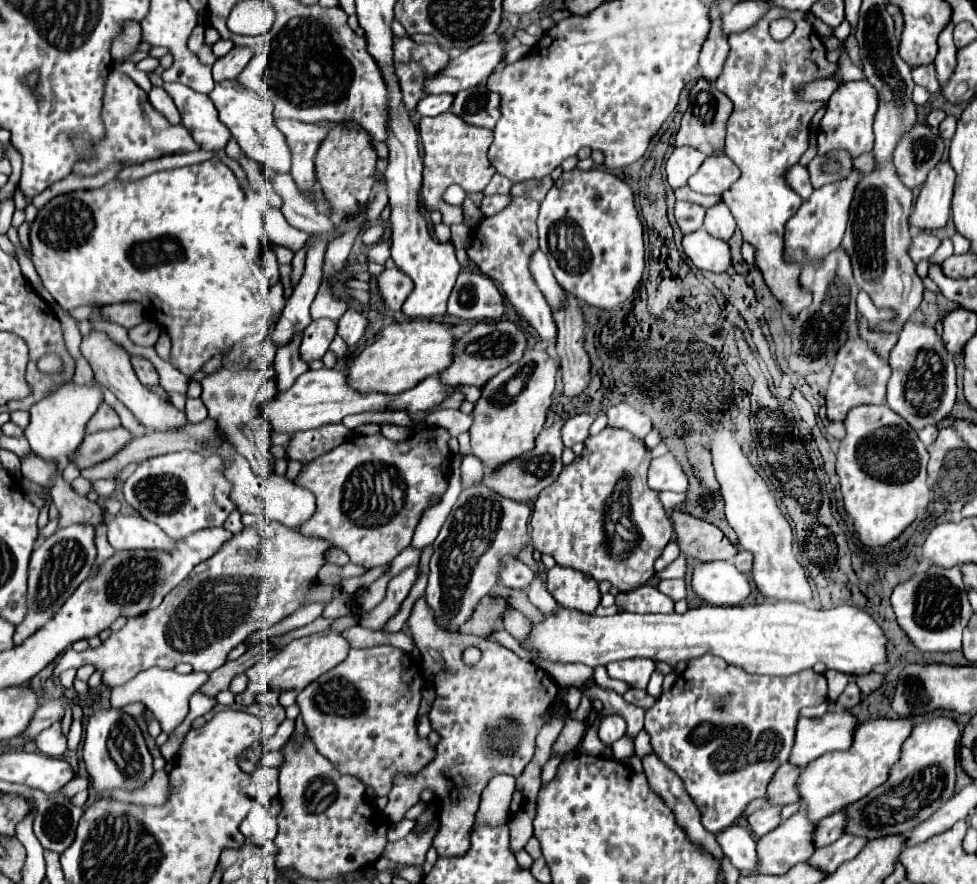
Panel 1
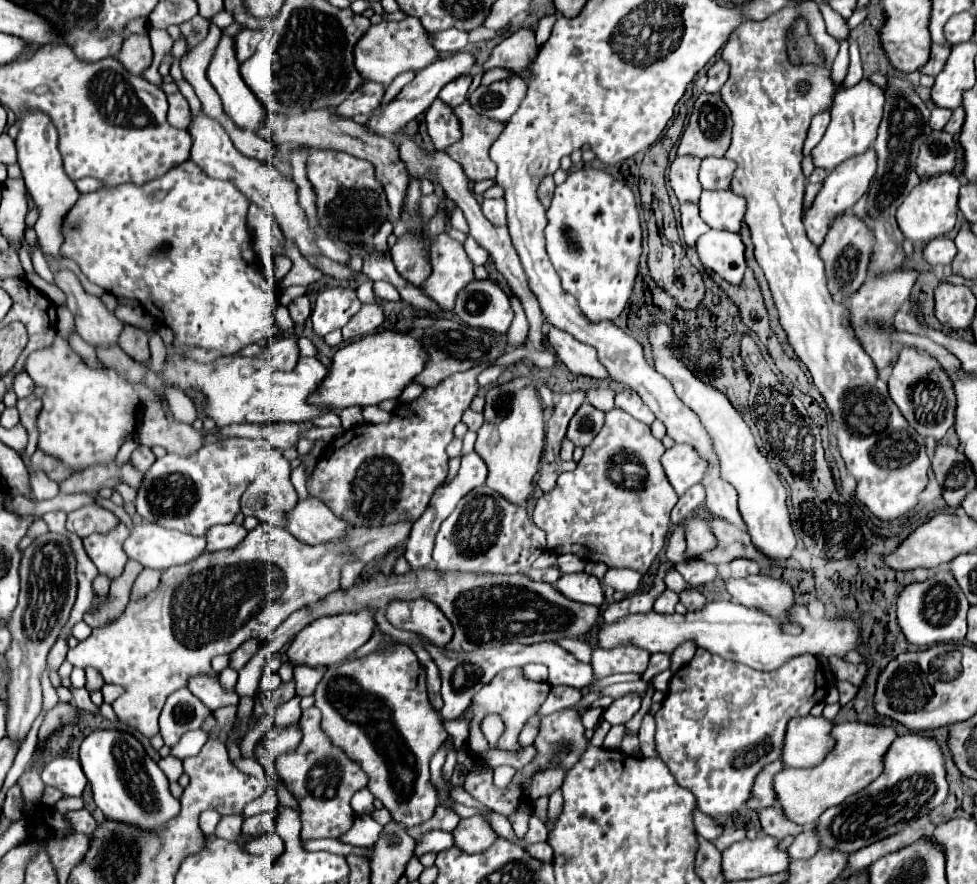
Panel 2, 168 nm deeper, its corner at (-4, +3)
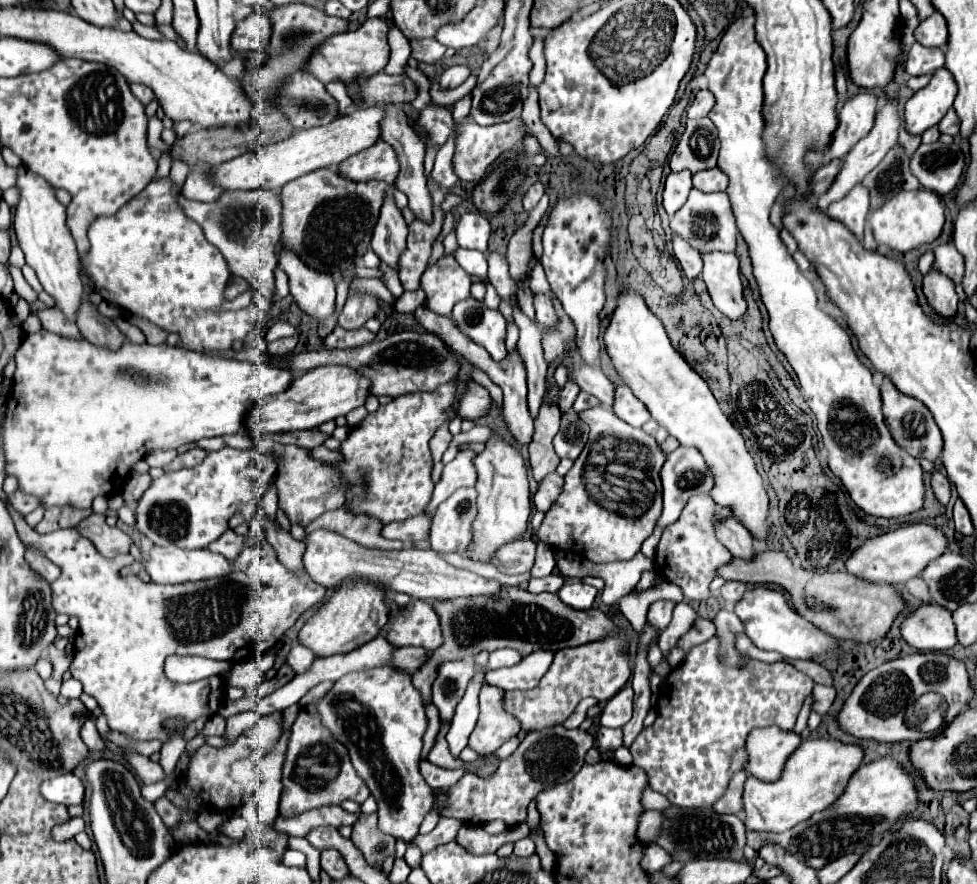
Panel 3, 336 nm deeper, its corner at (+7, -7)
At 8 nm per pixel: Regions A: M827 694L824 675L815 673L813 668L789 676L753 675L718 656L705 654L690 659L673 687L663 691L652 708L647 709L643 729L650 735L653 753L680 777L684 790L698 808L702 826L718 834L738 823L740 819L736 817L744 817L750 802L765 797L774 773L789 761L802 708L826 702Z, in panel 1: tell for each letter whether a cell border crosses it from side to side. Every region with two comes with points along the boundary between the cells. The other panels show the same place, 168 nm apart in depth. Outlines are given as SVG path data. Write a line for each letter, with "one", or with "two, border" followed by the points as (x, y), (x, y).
A: one

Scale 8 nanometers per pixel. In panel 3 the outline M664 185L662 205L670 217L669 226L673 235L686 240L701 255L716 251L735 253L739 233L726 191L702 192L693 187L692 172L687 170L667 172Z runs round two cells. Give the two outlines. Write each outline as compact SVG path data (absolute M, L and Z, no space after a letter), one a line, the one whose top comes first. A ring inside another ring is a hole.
M683 170L681 172L667 172L667 180L664 183L663 207L669 217L673 217L675 212L687 202L693 184L692 172Z
M693 187L687 197L687 202L675 212L673 217L670 217L669 226L673 235L686 240L701 255L716 251L726 253L736 251L739 233L726 191L702 192Z

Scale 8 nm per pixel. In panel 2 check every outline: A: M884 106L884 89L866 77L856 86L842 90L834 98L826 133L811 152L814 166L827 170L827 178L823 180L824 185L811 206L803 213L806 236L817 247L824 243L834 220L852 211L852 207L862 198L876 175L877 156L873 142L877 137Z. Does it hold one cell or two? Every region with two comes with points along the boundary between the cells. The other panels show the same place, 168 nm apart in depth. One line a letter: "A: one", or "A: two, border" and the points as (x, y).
A: two, border (872, 147), (870, 146), (857, 156), (845, 159), (827, 173)

